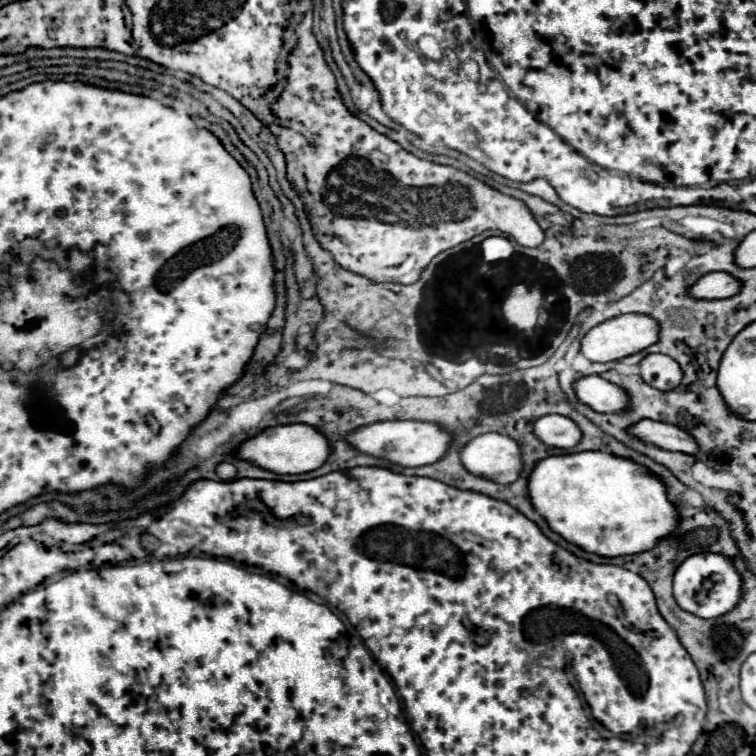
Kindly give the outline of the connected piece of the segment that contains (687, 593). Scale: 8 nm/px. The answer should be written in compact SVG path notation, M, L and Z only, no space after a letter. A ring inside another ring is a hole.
M699 553L699 555L691 555L687 557L673 579L675 585L675 597L695 597L695 601L703 601L705 607L705 617L719 617L727 611L731 611L739 599L741 599L741 577L735 571L733 563L717 553ZM681 585L685 585L681 589ZM703 595L703 599L699 599Z

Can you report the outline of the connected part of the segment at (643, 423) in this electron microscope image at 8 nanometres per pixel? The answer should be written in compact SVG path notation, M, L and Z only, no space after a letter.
M641 419L633 425L629 425L627 433L641 439L643 443L651 443L659 449L695 455L695 441L691 441L691 437L687 437L687 433L683 433L683 429L675 429L675 425Z

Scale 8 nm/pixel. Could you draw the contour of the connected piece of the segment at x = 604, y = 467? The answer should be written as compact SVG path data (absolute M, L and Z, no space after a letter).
M605 451L541 459L529 475L527 489L533 509L555 533L601 557L643 553L667 537L679 521L675 505L667 499L665 485L655 475L629 459Z

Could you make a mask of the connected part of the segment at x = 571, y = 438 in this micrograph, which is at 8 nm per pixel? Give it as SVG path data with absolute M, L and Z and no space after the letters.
M563 415L539 417L533 425L533 433L545 445L559 447L559 449L571 449L581 439L579 427L569 417L563 417Z

